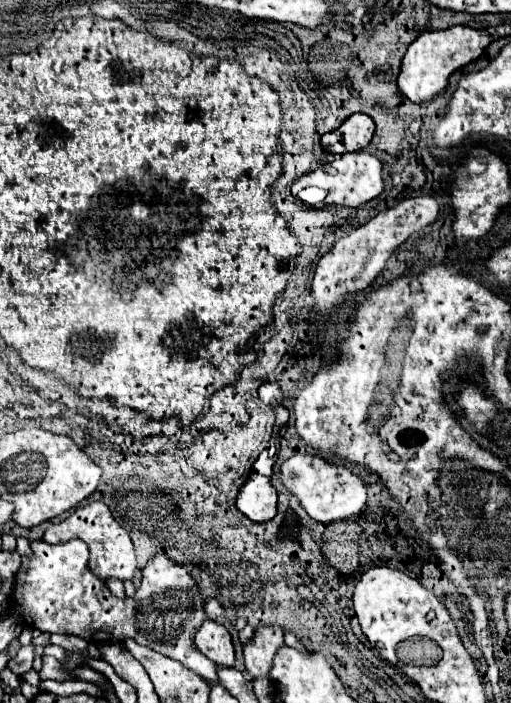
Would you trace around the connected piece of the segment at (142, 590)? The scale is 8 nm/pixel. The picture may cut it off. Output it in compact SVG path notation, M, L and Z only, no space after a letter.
M40 539L32 541L31 548L33 556L22 559L16 573L16 589L10 599L10 609L18 611L26 625L42 633L76 635L90 643L120 643L132 639L138 645L180 661L212 685L218 683L218 665L194 645L194 633L202 621L206 621L206 613L198 585L184 565L172 561L164 553L154 555L142 569L136 595L118 599L104 581L90 571L88 547L80 539L60 545L50 545Z

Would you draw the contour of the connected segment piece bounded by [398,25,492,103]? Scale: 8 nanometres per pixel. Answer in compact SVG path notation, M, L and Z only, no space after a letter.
M456 25L442 31L424 31L408 45L408 51L402 59L402 71L398 75L398 89L414 103L432 99L432 95L440 93L448 85L450 75L460 67L476 61L490 45L490 41L492 39L488 29L472 29L466 25Z

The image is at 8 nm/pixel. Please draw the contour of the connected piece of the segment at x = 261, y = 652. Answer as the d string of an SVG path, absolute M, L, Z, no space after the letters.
M278 625L258 627L252 639L244 645L244 663L246 671L256 679L260 675L268 675L272 667L274 653L284 643L284 629Z

